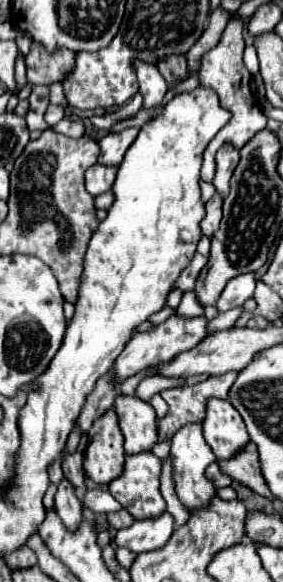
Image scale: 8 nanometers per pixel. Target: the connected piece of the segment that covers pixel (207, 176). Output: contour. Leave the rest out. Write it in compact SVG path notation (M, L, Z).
M230 16L228 26L222 34L220 44L210 50L204 58L202 58L202 70L200 70L200 84L210 86L212 90L218 92L220 96L220 104L232 112L230 122L214 136L214 140L208 144L208 148L204 150L204 164L202 164L202 180L204 182L212 182L214 178L214 170L216 170L216 162L214 156L218 152L218 148L224 142L232 142L236 148L242 148L250 138L254 138L254 134L258 134L258 130L266 128L266 116L258 104L258 100L254 98L252 90L250 90L250 78L252 74L246 70L244 62L242 62L242 50L244 50L244 40L242 40L242 26L244 20L238 16Z

